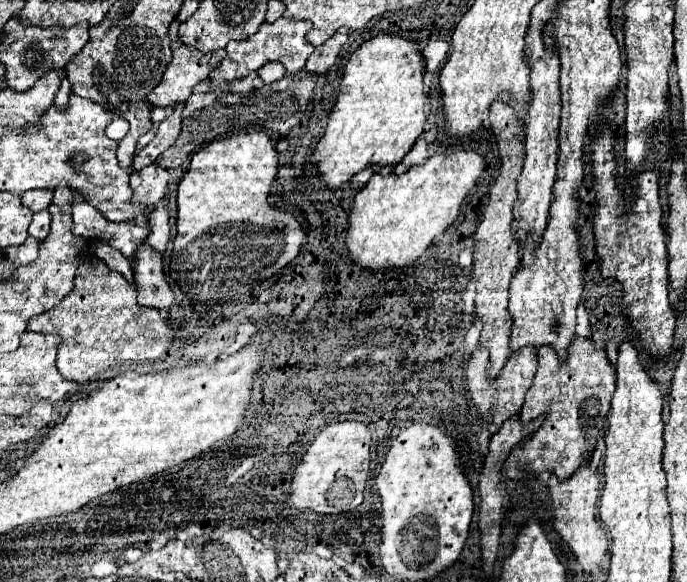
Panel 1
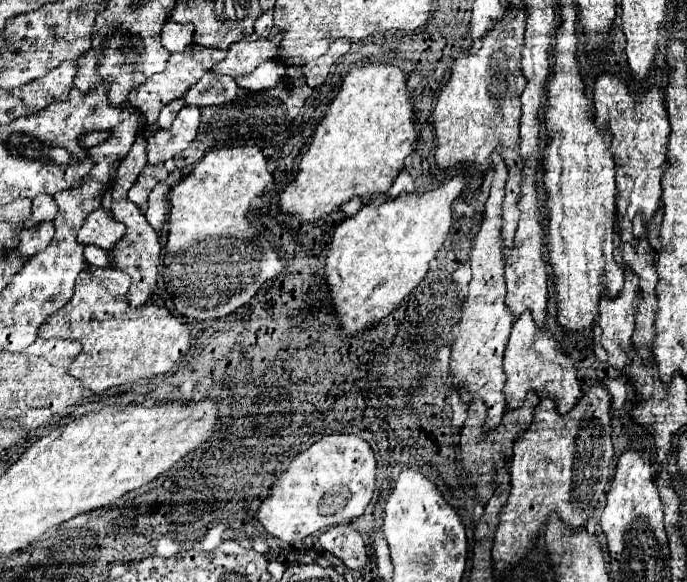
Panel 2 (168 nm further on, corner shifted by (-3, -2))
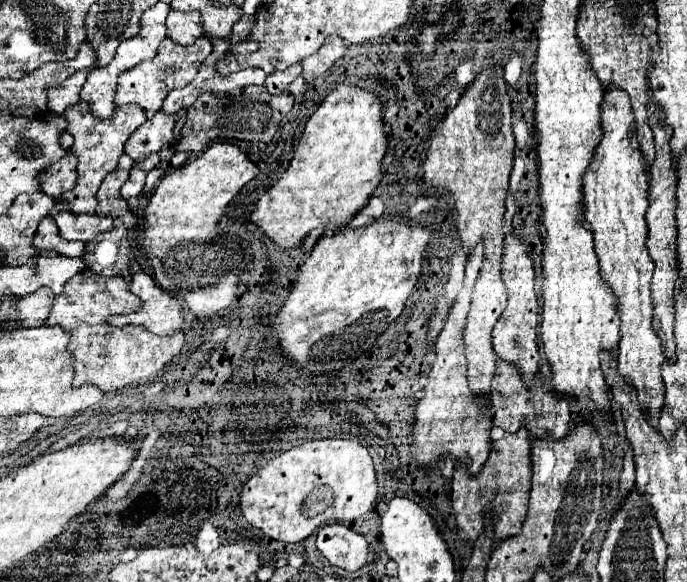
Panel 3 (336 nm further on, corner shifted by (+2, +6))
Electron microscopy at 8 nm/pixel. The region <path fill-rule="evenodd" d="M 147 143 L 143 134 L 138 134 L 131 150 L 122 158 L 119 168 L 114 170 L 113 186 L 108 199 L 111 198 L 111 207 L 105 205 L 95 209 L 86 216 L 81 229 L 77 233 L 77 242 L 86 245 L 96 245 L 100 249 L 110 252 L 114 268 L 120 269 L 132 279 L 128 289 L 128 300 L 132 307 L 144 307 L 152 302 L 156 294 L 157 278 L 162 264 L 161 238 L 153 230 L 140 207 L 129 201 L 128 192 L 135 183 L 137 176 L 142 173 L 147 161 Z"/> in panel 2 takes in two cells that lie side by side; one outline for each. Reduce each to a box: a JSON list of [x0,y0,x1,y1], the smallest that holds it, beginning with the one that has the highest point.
[[108,134,163,307],[76,205,125,252]]

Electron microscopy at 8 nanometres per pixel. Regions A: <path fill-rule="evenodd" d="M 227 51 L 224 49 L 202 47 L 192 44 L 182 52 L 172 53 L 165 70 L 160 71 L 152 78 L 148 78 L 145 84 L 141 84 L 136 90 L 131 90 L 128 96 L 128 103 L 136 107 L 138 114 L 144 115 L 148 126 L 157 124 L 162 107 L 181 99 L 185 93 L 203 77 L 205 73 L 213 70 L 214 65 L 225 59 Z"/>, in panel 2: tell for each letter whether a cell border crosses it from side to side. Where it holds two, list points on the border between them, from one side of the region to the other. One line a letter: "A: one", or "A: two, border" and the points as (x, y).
A: one

